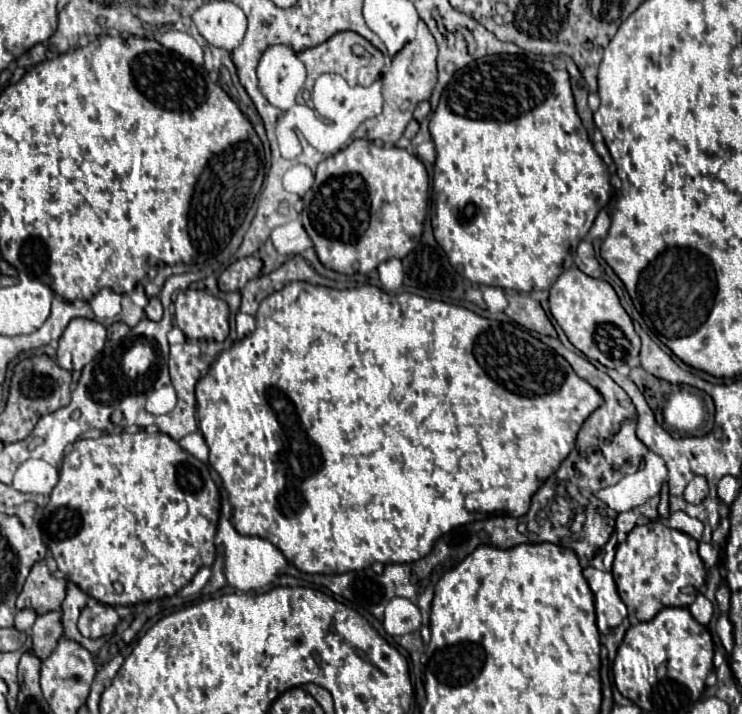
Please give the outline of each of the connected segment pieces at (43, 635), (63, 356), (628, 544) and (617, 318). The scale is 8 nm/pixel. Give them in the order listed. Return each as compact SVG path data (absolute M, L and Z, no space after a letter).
M50 610L50 614L40 614L32 626L32 642L38 658L46 658L62 636L62 610Z
M72 318L60 338L56 362L70 372L82 370L104 348L104 342L106 328L100 322Z
M662 522L636 526L626 542L616 548L612 564L614 582L630 616L640 622L652 620L666 606L688 608L704 584L706 570L698 556L698 542L682 532L676 532Z
M578 268L564 270L550 288L550 314L564 330L568 340L590 360L606 368L620 368L628 358L640 352L640 338L632 326L630 316L622 308L614 288L598 278L590 278Z

